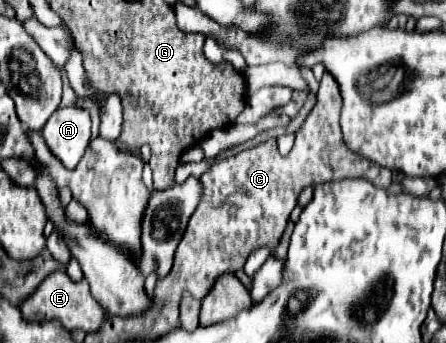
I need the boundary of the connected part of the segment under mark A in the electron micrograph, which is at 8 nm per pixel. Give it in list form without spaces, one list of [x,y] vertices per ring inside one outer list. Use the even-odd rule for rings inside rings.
[[[58,107],[42,127],[42,135],[62,165],[74,169],[90,141],[90,113],[82,107]]]

